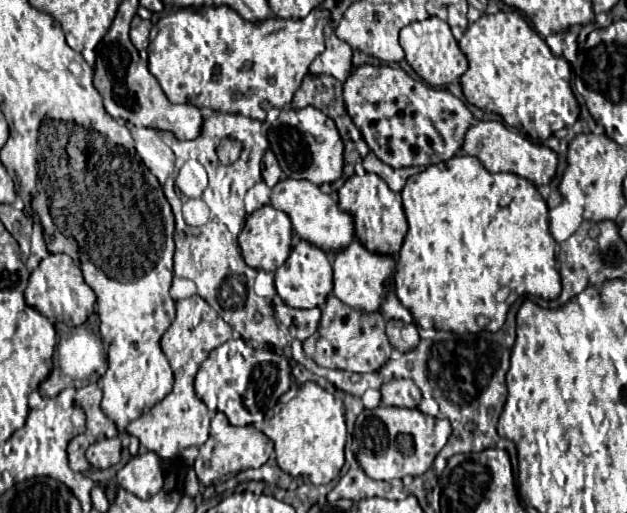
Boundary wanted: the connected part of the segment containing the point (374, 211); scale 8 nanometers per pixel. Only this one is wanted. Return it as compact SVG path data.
M365 173L361 177L359 175L349 177L337 193L339 193L339 207L353 217L355 237L367 251L381 253L381 255L399 253L405 233L409 229L399 193L393 193L387 187L387 183L375 173Z

